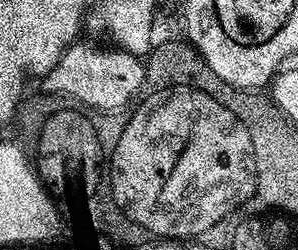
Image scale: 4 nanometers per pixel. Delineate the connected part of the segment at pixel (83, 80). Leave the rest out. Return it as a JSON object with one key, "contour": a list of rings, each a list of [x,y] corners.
{"contour":[[[74,42],[59,58],[57,65],[44,76],[49,88],[68,89],[73,95],[101,107],[116,107],[131,92],[141,89],[145,80],[145,65],[140,55],[133,55],[117,46],[110,47],[110,52],[104,52],[101,48],[81,43]]]}

